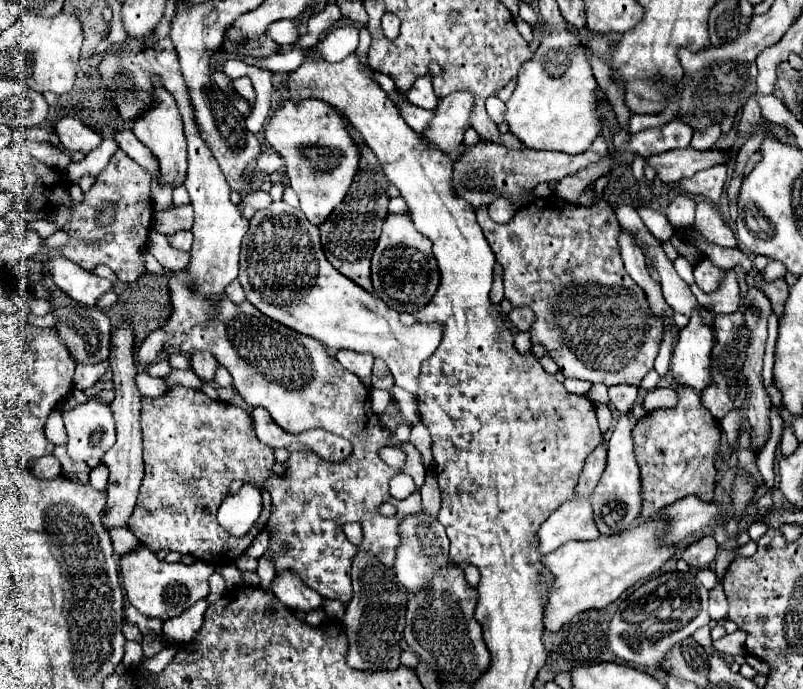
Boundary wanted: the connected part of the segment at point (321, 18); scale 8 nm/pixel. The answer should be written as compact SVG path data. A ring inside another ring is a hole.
M327 4L323 12L310 17L307 34L301 36L301 40L297 44L293 44L293 48L306 50L315 46L319 42L321 32L329 30L339 18L341 18L341 10L335 4Z

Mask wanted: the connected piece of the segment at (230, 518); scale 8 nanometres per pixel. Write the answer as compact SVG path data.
M243 484L235 496L227 496L217 512L217 522L231 536L245 536L262 511L260 490Z

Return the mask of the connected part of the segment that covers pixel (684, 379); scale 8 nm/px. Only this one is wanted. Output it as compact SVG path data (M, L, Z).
M697 308L691 312L691 322L679 332L673 350L671 372L677 384L691 386L701 392L711 384L711 348L715 342L713 326L707 324Z

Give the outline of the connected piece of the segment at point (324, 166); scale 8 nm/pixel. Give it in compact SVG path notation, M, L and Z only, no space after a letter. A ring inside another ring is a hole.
M317 98L299 100L297 104L285 100L271 114L269 124L265 126L265 142L283 156L291 188L301 200L303 214L311 224L323 224L337 204L341 204L353 176L357 174L359 148L345 130L343 116L331 104Z

